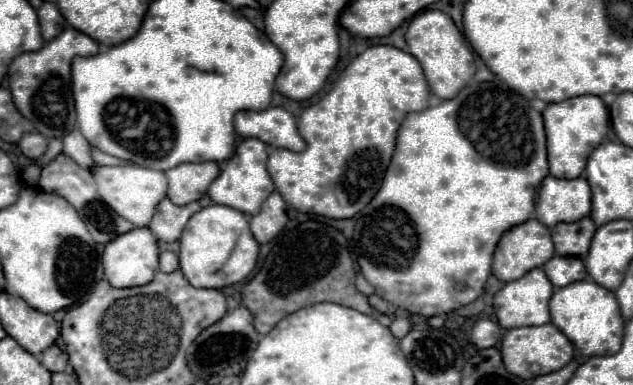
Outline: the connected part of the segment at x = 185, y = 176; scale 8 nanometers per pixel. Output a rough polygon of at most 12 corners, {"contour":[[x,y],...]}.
{"contour":[[185,162],[167,170],[169,200],[199,200],[219,176],[217,162]]}

